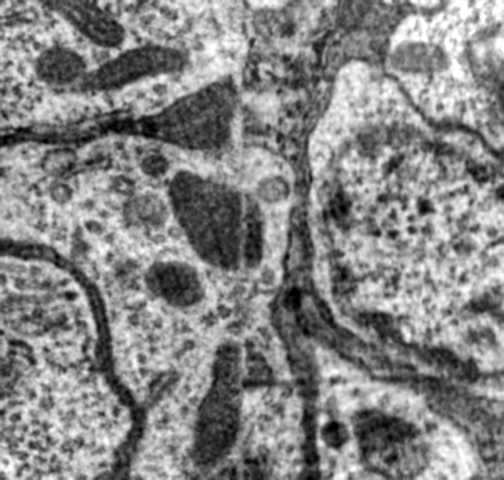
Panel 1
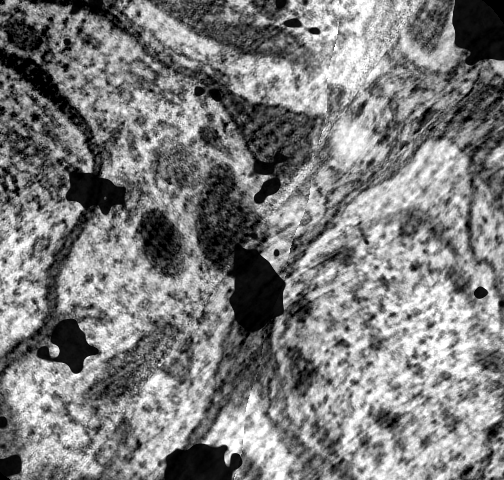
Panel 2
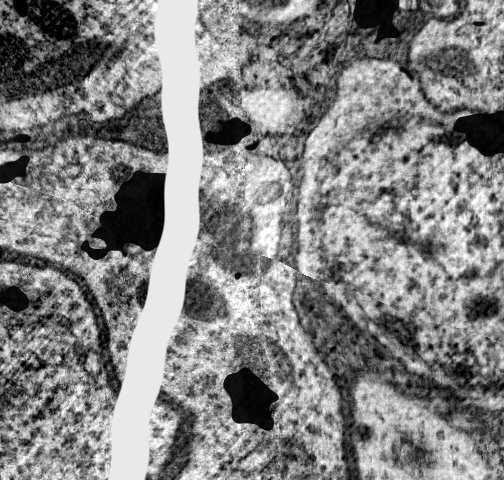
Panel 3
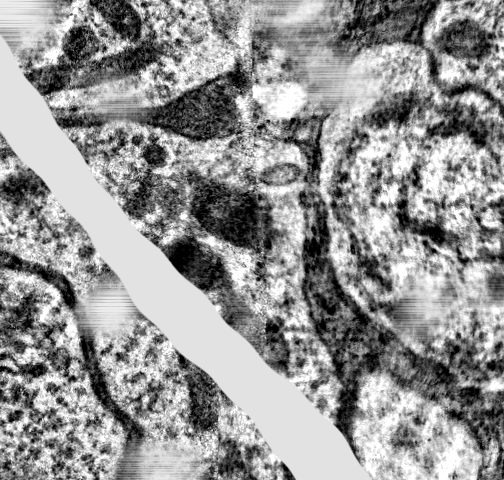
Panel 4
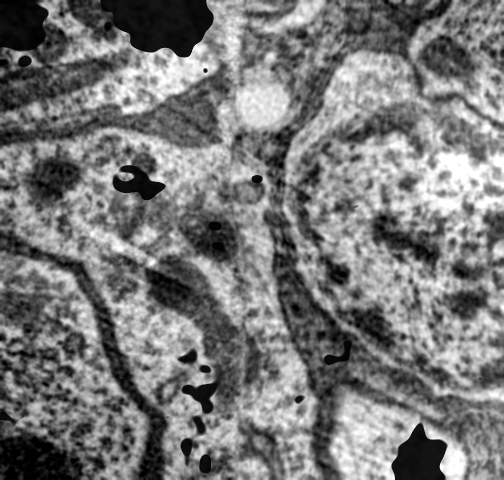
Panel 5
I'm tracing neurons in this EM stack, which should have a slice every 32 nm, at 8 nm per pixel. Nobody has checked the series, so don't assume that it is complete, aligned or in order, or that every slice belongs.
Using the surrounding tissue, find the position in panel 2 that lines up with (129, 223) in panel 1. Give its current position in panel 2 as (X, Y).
(159, 161)

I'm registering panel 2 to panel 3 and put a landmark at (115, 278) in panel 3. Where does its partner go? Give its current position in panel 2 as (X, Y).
(131, 184)

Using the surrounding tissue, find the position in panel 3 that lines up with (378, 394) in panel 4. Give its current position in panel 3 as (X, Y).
(380, 412)

